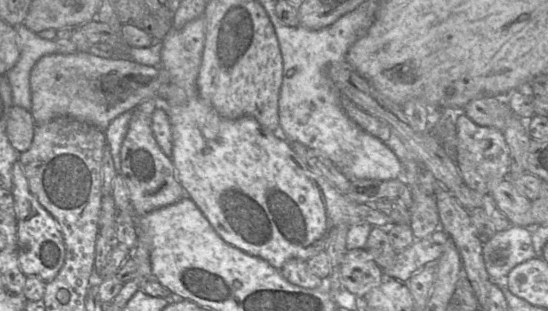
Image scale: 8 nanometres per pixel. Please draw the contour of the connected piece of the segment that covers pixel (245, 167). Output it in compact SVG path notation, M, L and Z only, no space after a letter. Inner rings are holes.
M203 16L188 22L183 28L172 29L162 42L161 63L169 76L167 98L163 102L172 125L172 162L176 177L186 195L200 209L216 233L229 245L267 261L280 270L292 258L309 260L326 250L332 231L340 225L352 226L366 222L372 227L387 229L396 225L387 215L371 204L348 200L322 175L313 171L296 155L288 142L266 131L251 117L229 119L220 116L201 96L197 79L205 41Z

